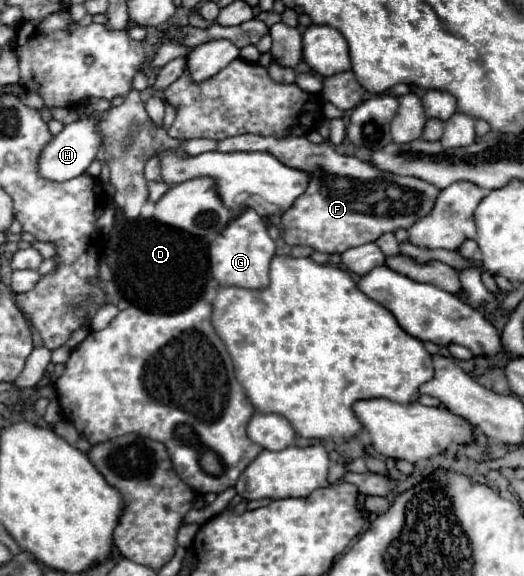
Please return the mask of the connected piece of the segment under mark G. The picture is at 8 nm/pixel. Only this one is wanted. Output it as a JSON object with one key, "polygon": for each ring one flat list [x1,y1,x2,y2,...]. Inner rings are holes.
{"polygon":[[245,209,241,215,229,221,229,225,211,241,209,259,211,273,219,287,241,287,261,291,269,287,269,265,275,257,275,241,267,235,267,223,253,209]]}

